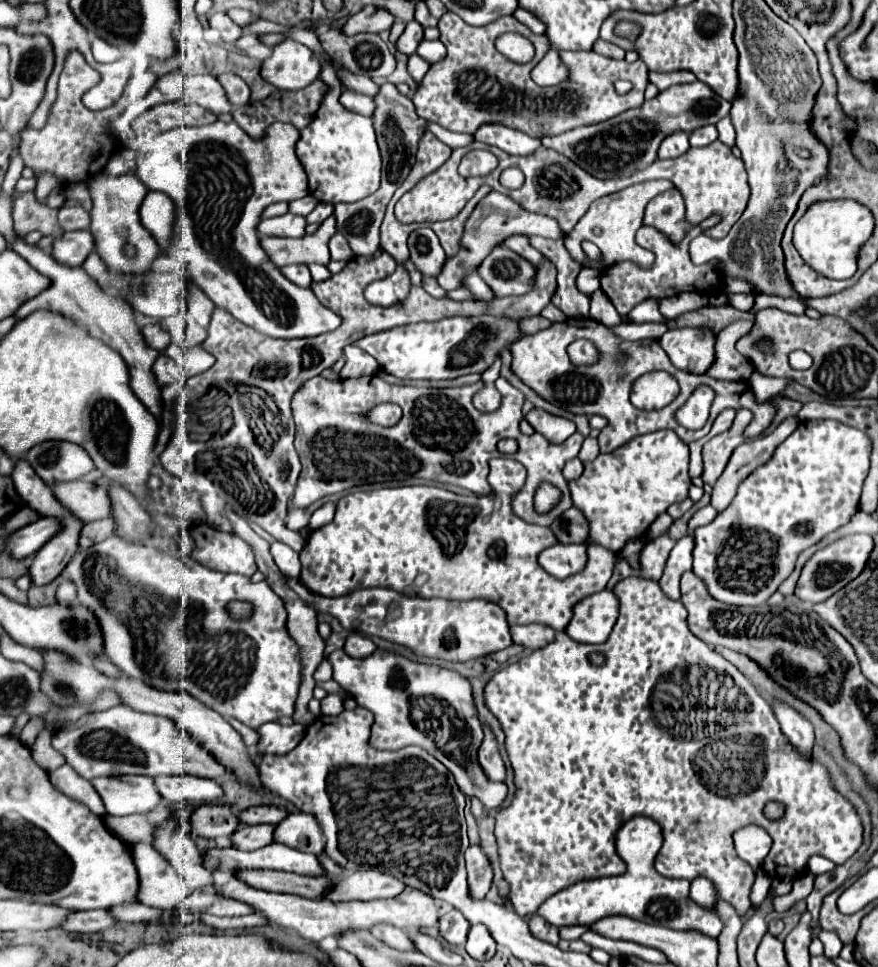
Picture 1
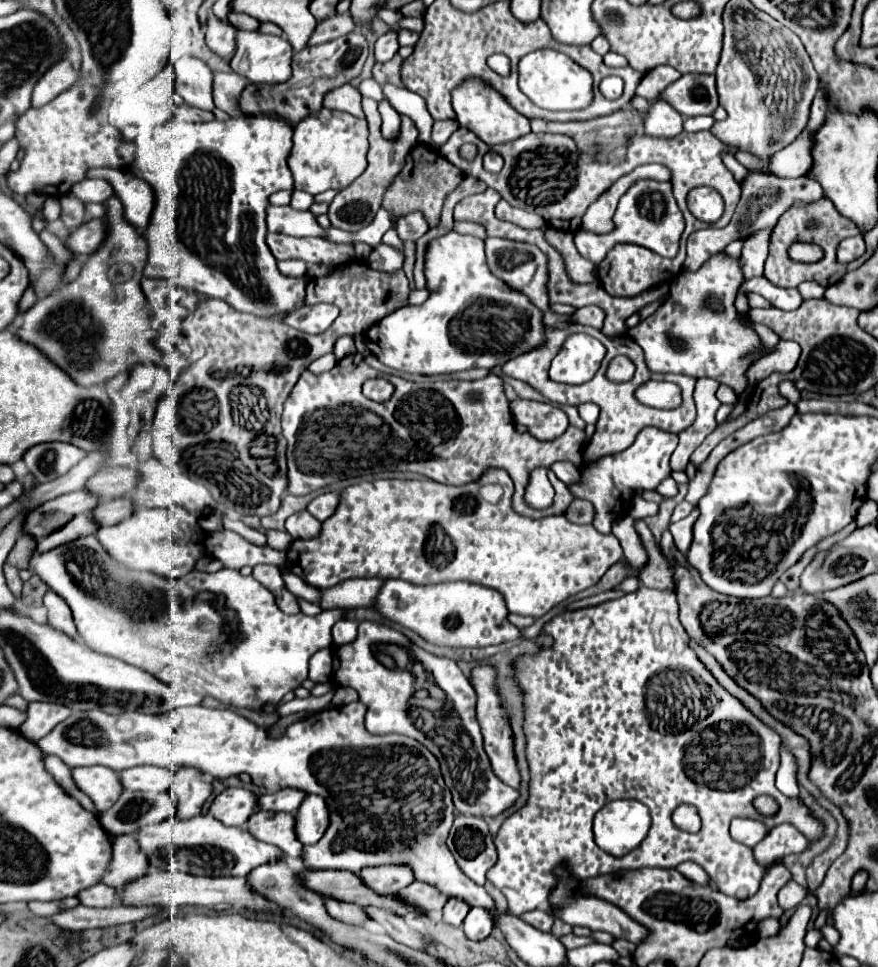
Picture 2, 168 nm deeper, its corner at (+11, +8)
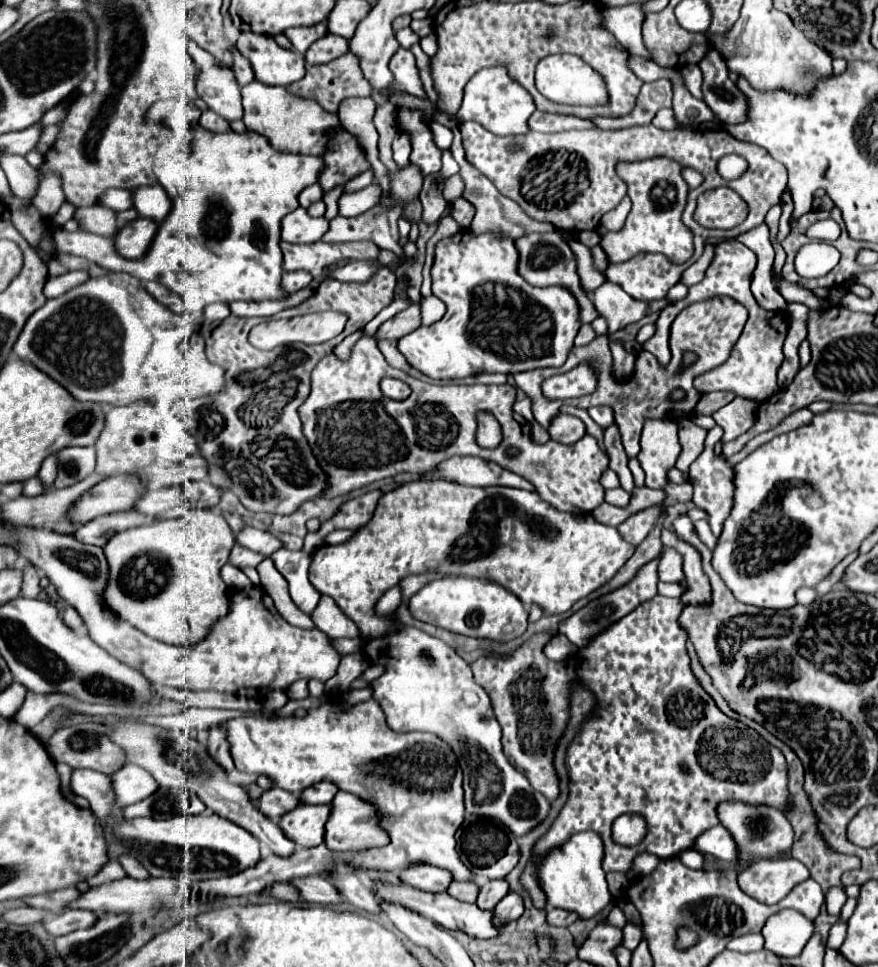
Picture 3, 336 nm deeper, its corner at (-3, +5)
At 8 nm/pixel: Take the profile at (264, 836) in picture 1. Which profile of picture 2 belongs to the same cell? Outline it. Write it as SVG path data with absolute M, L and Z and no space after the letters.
M255 811L245 825L255 839L281 847L289 857L295 857L295 859L303 857L303 845L295 837L295 831L293 831L295 819L291 813Z

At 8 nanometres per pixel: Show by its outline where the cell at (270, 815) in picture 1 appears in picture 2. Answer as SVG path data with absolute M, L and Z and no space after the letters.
M285 789L285 791L279 791L279 793L261 795L259 801L257 801L257 809L295 813L303 799L305 799L305 795L301 795L297 789Z

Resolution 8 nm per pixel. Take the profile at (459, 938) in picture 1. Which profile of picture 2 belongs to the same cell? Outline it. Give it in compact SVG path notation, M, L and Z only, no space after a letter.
M451 897L451 899L445 903L445 907L443 907L443 921L445 921L447 925L459 927L459 925L463 923L463 919L465 919L467 913L469 913L469 905L463 903L461 899L453 899L453 897Z

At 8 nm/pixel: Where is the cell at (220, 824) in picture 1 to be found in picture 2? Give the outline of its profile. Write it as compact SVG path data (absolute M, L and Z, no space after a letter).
M225 789L209 805L209 813L227 827L241 827L255 809L257 797L247 789Z

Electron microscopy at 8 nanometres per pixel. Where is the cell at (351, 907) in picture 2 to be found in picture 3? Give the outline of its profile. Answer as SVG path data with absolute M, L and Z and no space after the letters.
M313 874L307 878L293 878L291 884L299 890L299 896L307 902L313 902L313 904L341 902L339 890L335 890L335 886L331 886L331 882L327 882L327 878L323 878L319 874Z

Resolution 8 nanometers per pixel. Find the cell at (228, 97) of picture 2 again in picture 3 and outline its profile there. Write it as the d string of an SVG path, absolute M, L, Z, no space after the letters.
M253 80L241 88L241 94L245 108L243 122L247 130L265 136L275 150L321 156L327 152L329 132L341 128L337 112L327 112L317 102L291 94L283 86L263 86L263 82Z

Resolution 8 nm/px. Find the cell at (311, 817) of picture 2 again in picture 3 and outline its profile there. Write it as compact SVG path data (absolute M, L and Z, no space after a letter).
M339 792L331 804L335 806L335 814L331 814L331 818L327 822L327 832L325 832L325 846L329 850L333 850L333 852L363 852L363 850L385 846L389 842L385 828L381 828L379 808L375 804L365 802L359 796L349 794L349 792Z

